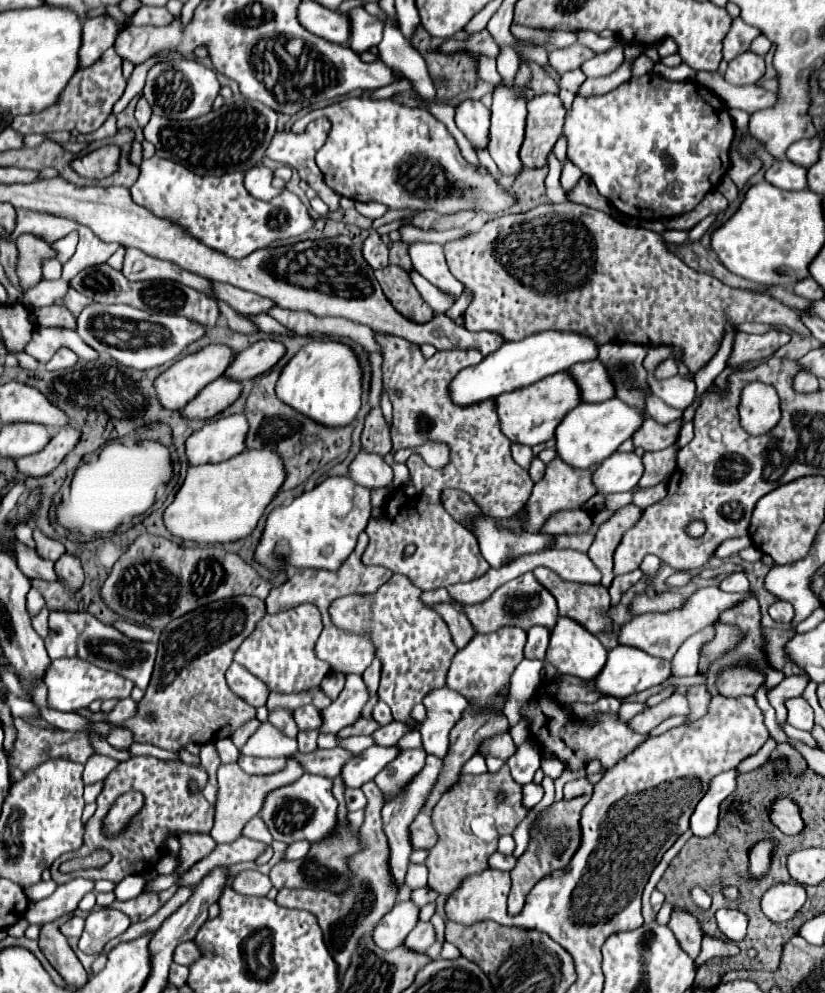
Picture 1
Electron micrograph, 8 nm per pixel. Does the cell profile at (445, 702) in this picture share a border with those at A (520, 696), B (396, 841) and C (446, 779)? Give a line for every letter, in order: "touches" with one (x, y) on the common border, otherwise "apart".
A: apart
B: touches (435, 755)
C: touches (451, 729)

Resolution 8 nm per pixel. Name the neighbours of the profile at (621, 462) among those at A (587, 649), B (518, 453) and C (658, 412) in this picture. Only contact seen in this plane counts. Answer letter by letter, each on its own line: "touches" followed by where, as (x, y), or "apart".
A: apart
B: apart
C: apart

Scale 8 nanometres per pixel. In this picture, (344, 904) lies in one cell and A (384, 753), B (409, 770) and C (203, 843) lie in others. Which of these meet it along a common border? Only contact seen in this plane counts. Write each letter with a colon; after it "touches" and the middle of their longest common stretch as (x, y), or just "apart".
A: touches (366, 782)
B: touches (379, 789)
C: apart

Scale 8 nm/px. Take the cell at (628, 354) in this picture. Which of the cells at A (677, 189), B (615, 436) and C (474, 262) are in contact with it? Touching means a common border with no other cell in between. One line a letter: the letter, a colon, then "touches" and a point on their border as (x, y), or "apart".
A: apart
B: touches (630, 404)
C: touches (624, 341)

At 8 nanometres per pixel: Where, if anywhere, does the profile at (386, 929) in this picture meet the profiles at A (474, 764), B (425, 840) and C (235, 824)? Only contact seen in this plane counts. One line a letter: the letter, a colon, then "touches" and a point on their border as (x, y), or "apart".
A: apart
B: apart
C: apart

